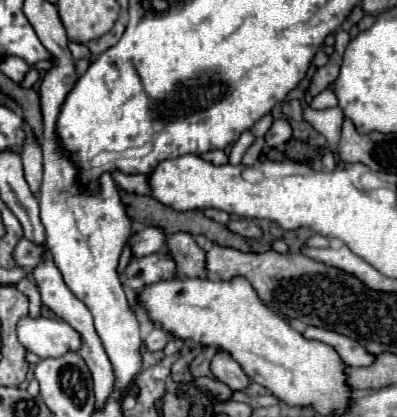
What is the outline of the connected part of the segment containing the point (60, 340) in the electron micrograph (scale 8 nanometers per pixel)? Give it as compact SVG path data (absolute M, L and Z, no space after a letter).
M21 318L17 324L19 342L35 352L39 358L59 358L67 352L79 352L83 340L77 330L73 330L63 320L51 318Z

